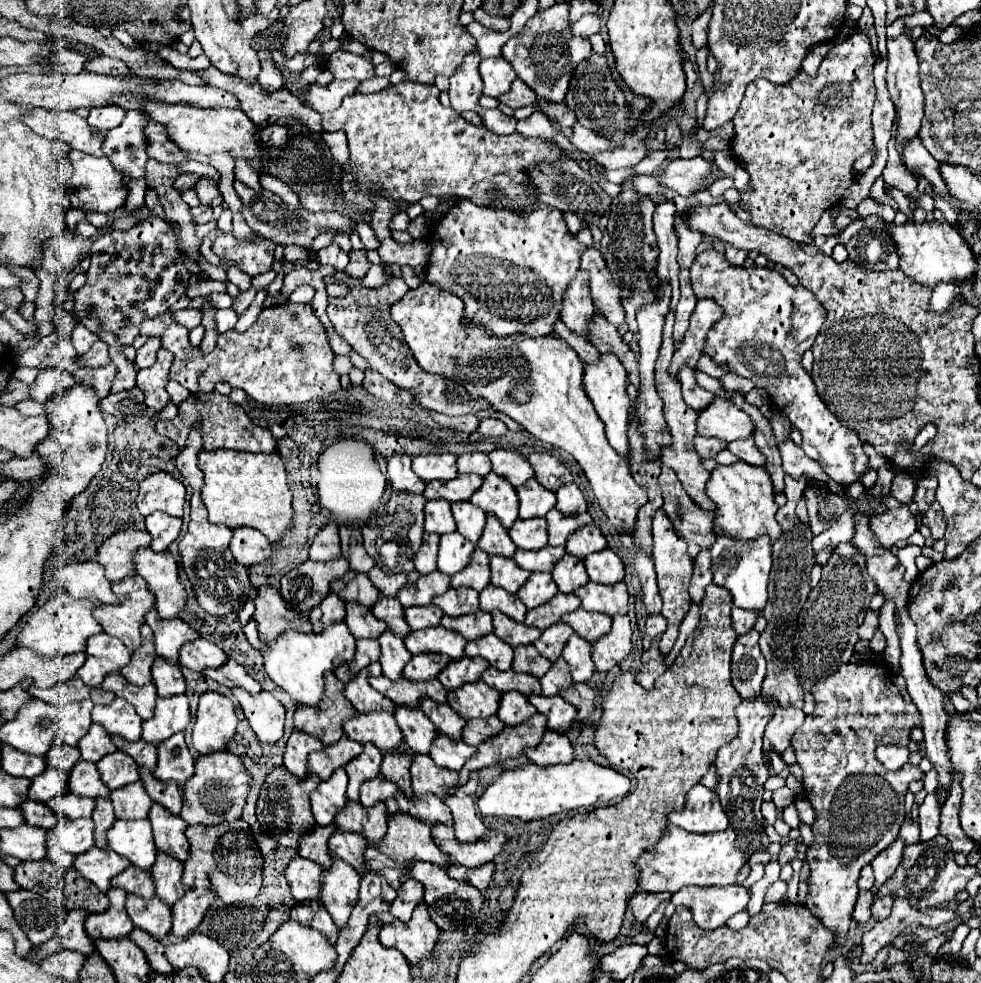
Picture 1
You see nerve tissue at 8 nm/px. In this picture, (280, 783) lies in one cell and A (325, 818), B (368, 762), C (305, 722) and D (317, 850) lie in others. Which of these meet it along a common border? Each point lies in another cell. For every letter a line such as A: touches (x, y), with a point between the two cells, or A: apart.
A: touches (310, 802)
B: apart
C: apart
D: touches (304, 833)

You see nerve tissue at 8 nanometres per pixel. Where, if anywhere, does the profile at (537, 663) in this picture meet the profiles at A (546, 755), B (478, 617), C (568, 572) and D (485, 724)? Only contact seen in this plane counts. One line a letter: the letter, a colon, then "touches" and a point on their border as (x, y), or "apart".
A: apart
B: apart
C: apart
D: apart

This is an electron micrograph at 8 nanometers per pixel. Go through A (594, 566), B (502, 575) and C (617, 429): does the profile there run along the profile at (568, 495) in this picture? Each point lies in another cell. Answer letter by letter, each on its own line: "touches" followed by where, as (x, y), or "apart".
A: apart
B: apart
C: apart

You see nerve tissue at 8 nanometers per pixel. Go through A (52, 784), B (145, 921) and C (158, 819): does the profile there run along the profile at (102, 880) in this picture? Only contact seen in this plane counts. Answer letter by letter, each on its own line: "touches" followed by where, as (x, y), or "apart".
A: apart
B: apart
C: apart

